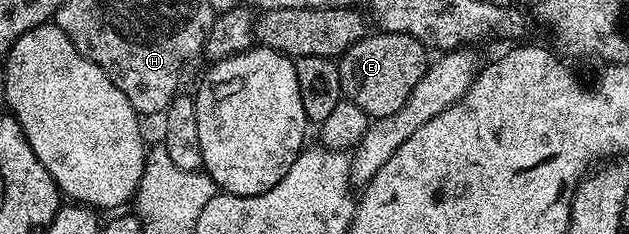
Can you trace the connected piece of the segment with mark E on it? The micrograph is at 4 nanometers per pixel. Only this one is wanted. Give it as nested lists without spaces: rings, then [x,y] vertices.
[[[381,30],[369,33],[339,56],[342,96],[365,111],[369,120],[390,117],[406,105],[410,93],[414,93],[414,87],[428,71],[429,62],[429,52],[406,33]]]

